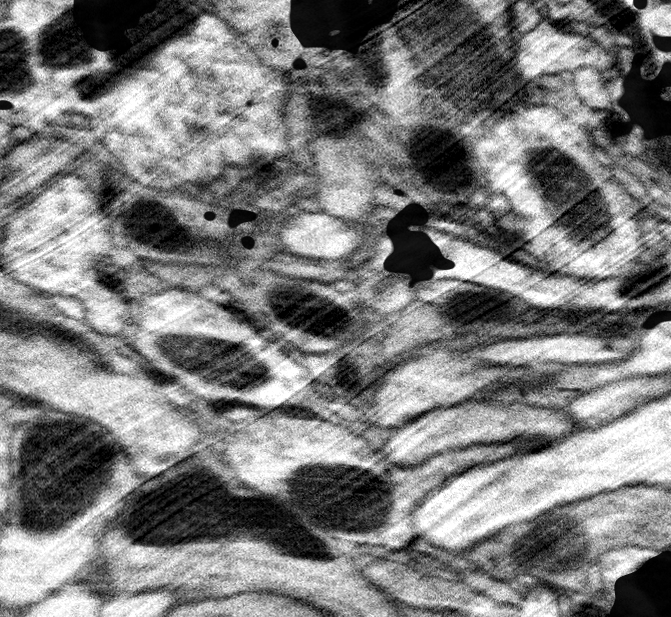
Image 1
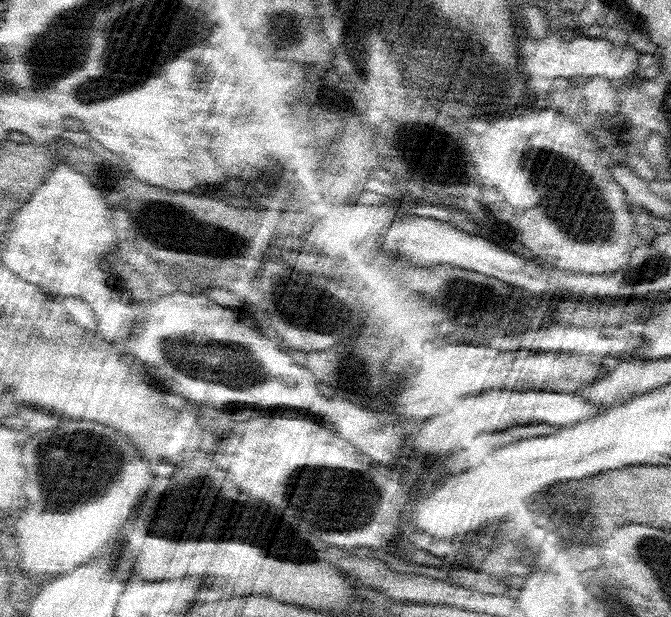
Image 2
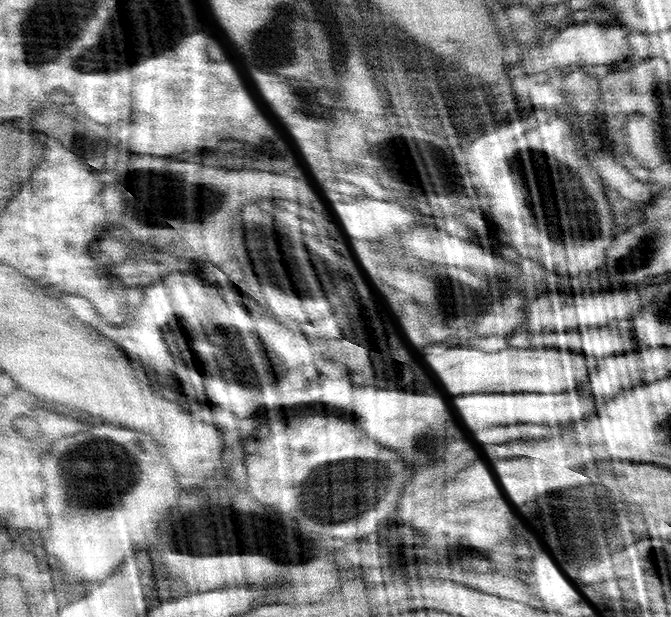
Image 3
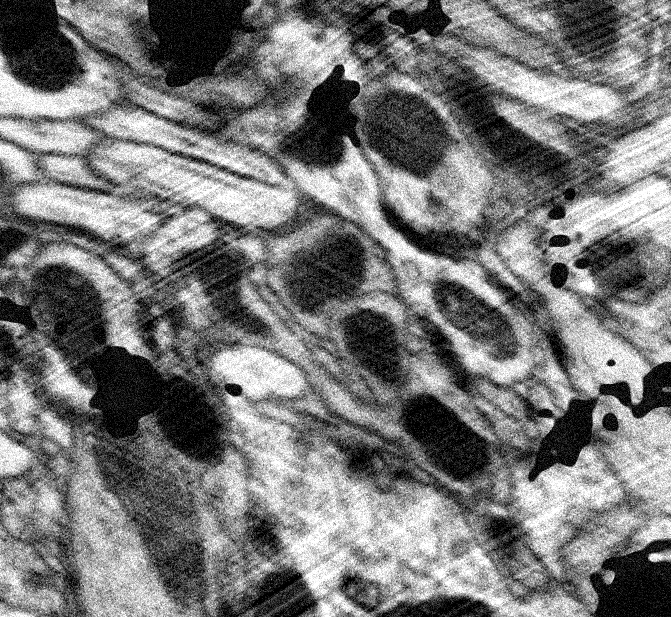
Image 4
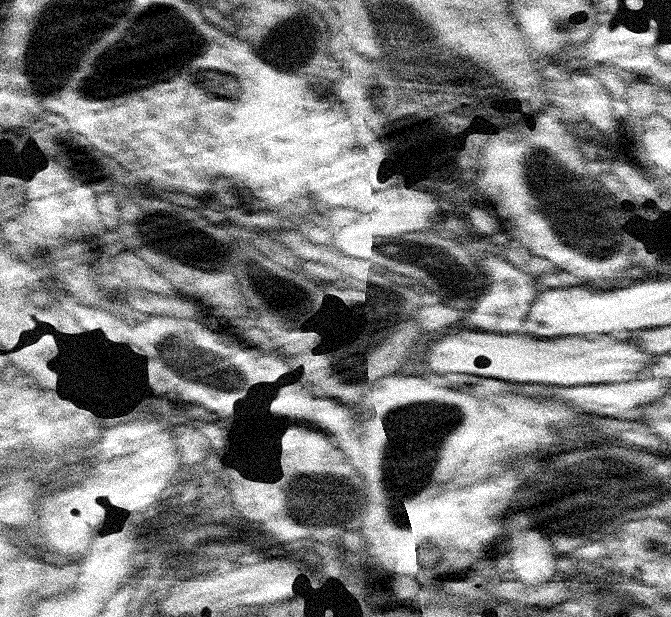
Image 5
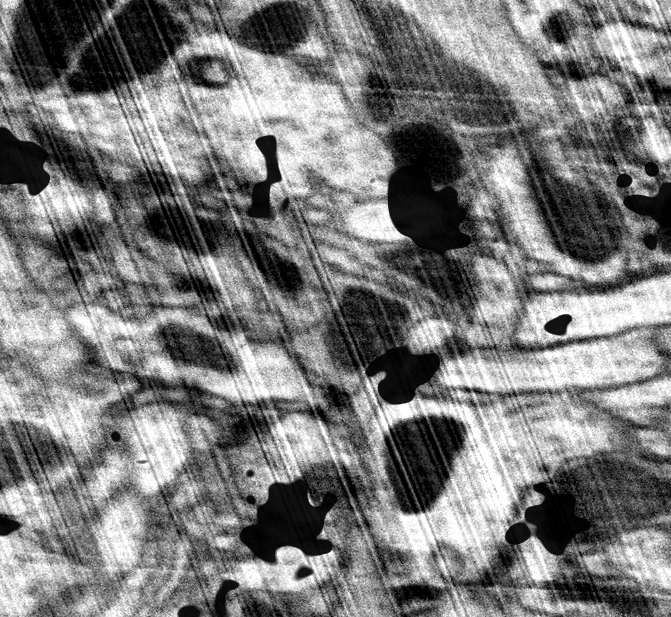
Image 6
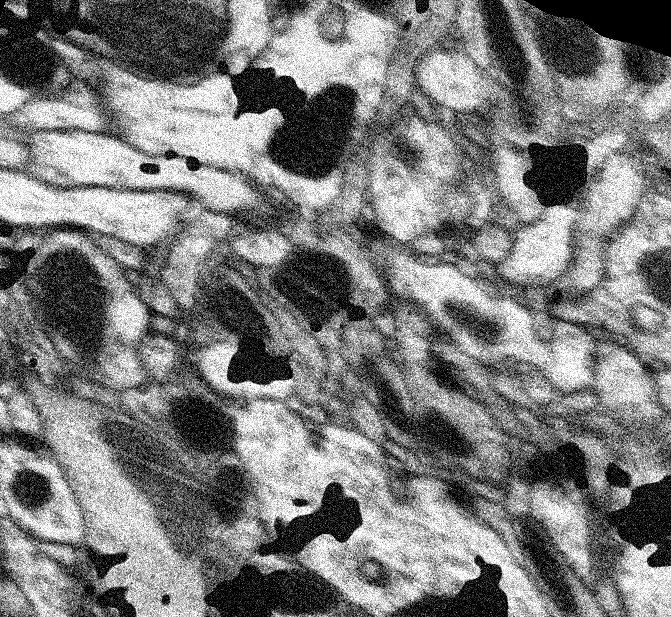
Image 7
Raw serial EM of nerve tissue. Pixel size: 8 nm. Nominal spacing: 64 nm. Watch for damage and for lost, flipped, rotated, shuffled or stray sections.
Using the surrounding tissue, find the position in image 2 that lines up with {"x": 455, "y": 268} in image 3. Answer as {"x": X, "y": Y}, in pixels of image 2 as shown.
{"x": 456, "y": 263}

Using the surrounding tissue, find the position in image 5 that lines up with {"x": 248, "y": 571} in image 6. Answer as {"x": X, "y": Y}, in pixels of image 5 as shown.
{"x": 236, "y": 580}

